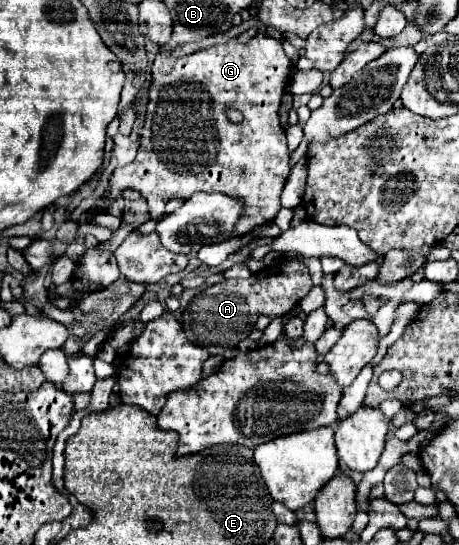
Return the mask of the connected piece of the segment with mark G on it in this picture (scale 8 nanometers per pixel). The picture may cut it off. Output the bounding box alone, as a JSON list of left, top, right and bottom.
[109,34,291,236]

